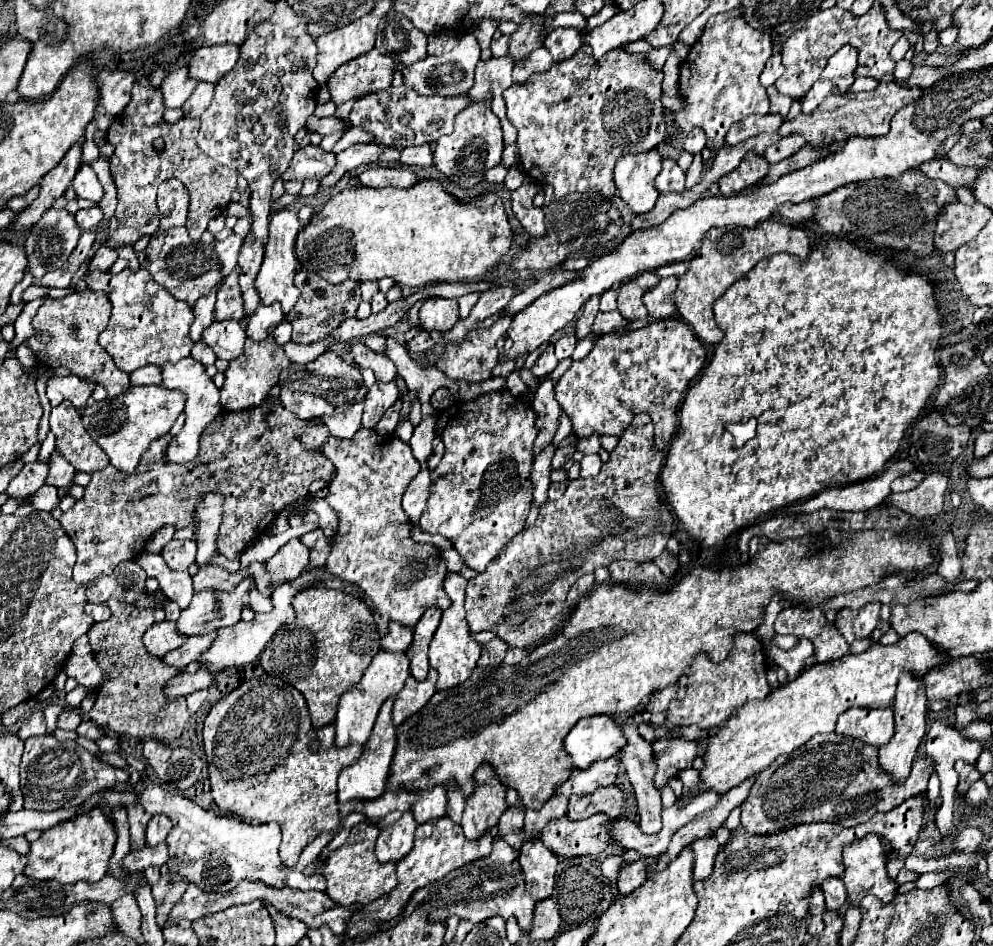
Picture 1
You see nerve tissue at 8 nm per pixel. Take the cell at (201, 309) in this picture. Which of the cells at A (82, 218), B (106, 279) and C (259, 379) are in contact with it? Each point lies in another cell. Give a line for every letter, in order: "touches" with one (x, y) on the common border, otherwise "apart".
A: apart
B: touches (190, 325)
C: apart

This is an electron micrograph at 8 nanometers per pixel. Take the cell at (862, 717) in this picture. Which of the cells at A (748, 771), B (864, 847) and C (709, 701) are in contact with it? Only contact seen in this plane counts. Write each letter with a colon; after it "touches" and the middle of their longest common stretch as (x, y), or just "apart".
A: touches (862, 708)
B: apart
C: apart

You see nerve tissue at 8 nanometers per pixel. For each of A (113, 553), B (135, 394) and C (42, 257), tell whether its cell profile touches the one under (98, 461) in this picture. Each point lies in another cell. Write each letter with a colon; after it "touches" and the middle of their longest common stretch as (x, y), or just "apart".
A: touches (100, 470)
B: touches (93, 438)
C: apart

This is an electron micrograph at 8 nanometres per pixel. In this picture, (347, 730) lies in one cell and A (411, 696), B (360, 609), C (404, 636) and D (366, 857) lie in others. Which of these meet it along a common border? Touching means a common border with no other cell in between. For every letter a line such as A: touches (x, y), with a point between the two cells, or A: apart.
A: touches (401, 688)
B: touches (354, 686)
C: touches (392, 651)
D: apart

